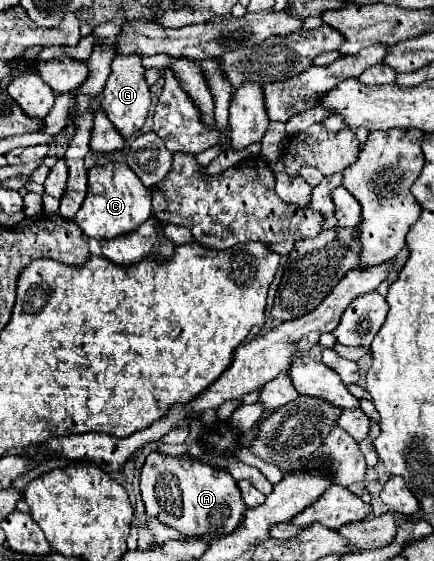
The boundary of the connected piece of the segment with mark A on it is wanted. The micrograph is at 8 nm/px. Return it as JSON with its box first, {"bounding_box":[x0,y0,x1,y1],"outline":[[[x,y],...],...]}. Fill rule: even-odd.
{"bounding_box":[140,450,246,536],"outline":[[[152,450],[146,456],[140,474],[140,490],[146,506],[148,518],[158,518],[166,526],[178,530],[182,536],[224,532],[230,534],[240,520],[244,518],[246,504],[242,502],[236,480],[230,472],[210,468],[194,458],[166,456],[158,450]],[[164,458],[184,460],[184,462],[164,462]]]}

